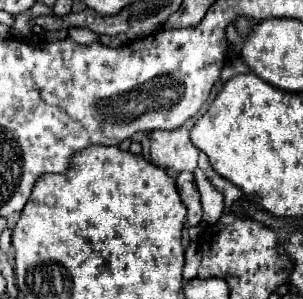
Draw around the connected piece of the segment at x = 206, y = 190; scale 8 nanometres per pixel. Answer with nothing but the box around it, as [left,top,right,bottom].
[194,168,224,224]

